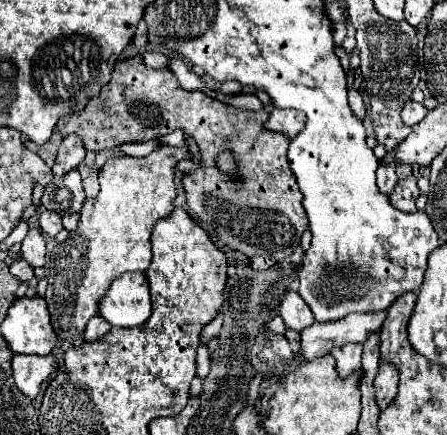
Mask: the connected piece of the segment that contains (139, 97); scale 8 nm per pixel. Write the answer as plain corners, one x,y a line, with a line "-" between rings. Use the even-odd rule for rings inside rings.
130,57
124,59
120,63
116,63
114,71
112,71
112,79
106,87
102,87
100,95
90,99
90,103
86,105
86,109
82,113
72,113
72,115
64,115
58,121
58,131
66,137
70,133
76,133
86,150
99,152
105,149
115,149
120,143
128,143
128,141
156,141
162,135
172,133
174,129
182,129
184,135
190,135
198,149
200,149
200,167
192,173
186,173
182,179
184,191
186,191
186,205
190,215
196,219
196,223
210,235
210,239
216,245
226,245
232,247
244,255
270,255
276,261
284,261
288,255
294,253
296,247
300,247
300,237
304,233
304,229
308,227
308,219
306,219
306,211
302,205
304,195
300,193
294,173
290,171
288,157
286,151
290,139
280,133
270,133
262,127
262,113
250,113
250,111
242,111
236,109
228,103
218,101
216,97
210,97
202,91
190,93
184,91
180,87
174,87
176,79
172,75
170,69
148,69
142,61
142,57
-
102,99
102,105
108,111
96,111
96,101
-
228,151
232,153
232,157
238,161
238,173
236,179
230,179
228,173
222,173
216,167
216,157
218,153

